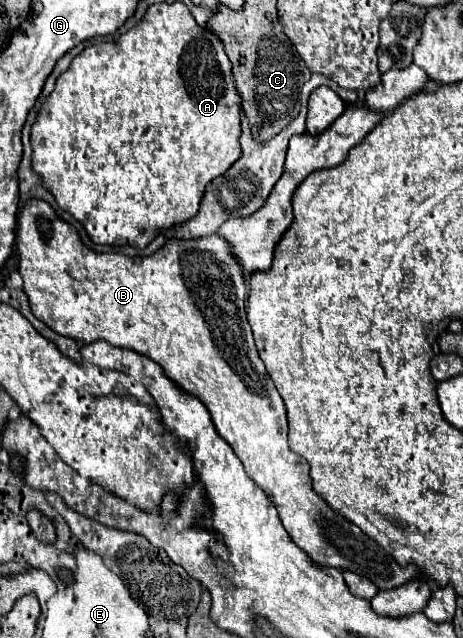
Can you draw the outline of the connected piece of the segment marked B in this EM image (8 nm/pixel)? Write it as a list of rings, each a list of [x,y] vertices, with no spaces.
[[[36,198],[32,202],[24,202],[24,208],[18,212],[18,230],[16,230],[16,252],[18,252],[18,272],[24,278],[24,292],[30,300],[30,308],[32,314],[36,318],[40,318],[44,324],[48,324],[54,332],[76,338],[80,342],[94,342],[94,340],[106,340],[112,346],[118,348],[130,348],[136,350],[148,358],[152,358],[154,362],[162,364],[164,372],[168,374],[168,378],[176,380],[176,384],[180,388],[184,388],[186,392],[202,398],[204,406],[208,408],[212,422],[218,430],[218,434],[232,446],[234,454],[240,458],[240,462],[244,464],[246,474],[264,490],[264,494],[272,500],[272,504],[278,510],[278,516],[282,520],[282,526],[286,528],[288,536],[294,540],[294,544],[298,548],[302,548],[306,554],[310,554],[310,558],[322,566],[332,566],[332,568],[344,568],[344,570],[352,570],[360,576],[366,576],[370,582],[374,582],[380,590],[390,590],[396,588],[400,584],[404,584],[406,580],[418,576],[418,570],[414,566],[398,566],[380,546],[376,550],[376,542],[372,538],[368,538],[358,526],[354,526],[352,522],[348,522],[344,516],[340,516],[320,494],[316,494],[316,490],[312,488],[312,478],[310,478],[310,466],[304,458],[300,458],[298,454],[294,454],[288,448],[288,424],[286,424],[286,408],[284,402],[272,382],[272,378],[266,372],[264,362],[258,356],[258,350],[254,346],[254,338],[252,338],[252,328],[246,320],[246,278],[244,278],[244,270],[242,266],[236,262],[236,254],[232,254],[232,246],[228,246],[228,242],[224,238],[218,236],[206,236],[206,238],[196,238],[196,240],[180,240],[180,238],[172,238],[168,240],[160,250],[156,250],[150,256],[142,256],[142,258],[132,258],[132,256],[124,256],[118,252],[94,252],[90,248],[86,248],[76,232],[76,228],[72,224],[68,224],[66,220],[62,220],[60,216],[56,216],[54,208],[48,202],[36,202]]]

